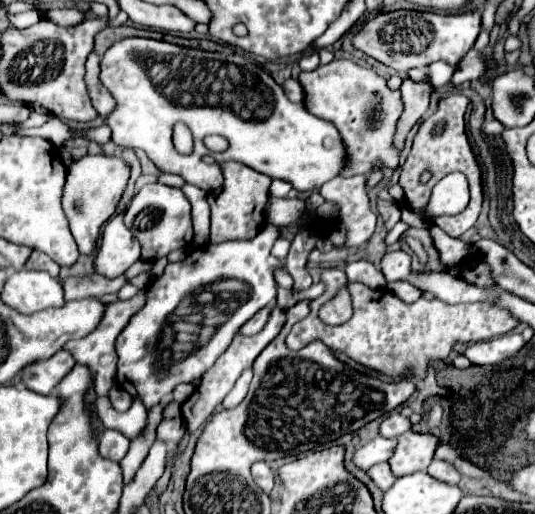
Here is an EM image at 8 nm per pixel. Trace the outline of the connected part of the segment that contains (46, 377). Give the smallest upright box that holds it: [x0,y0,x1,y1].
[20,349,76,395]

